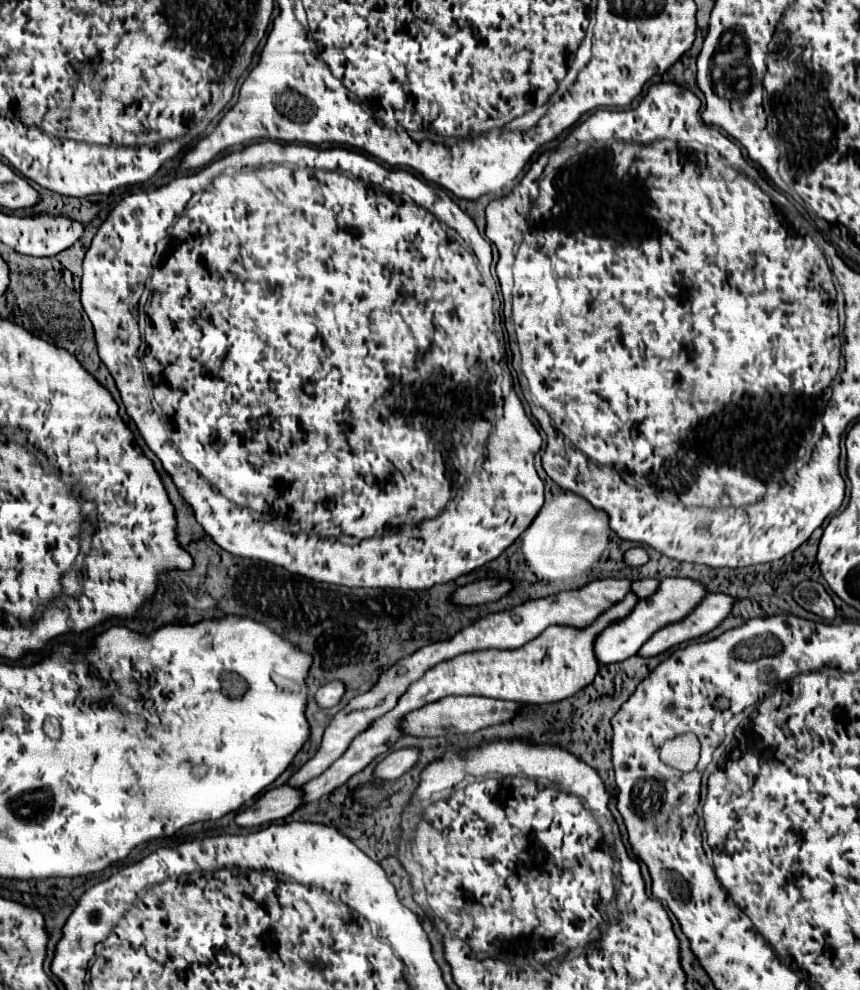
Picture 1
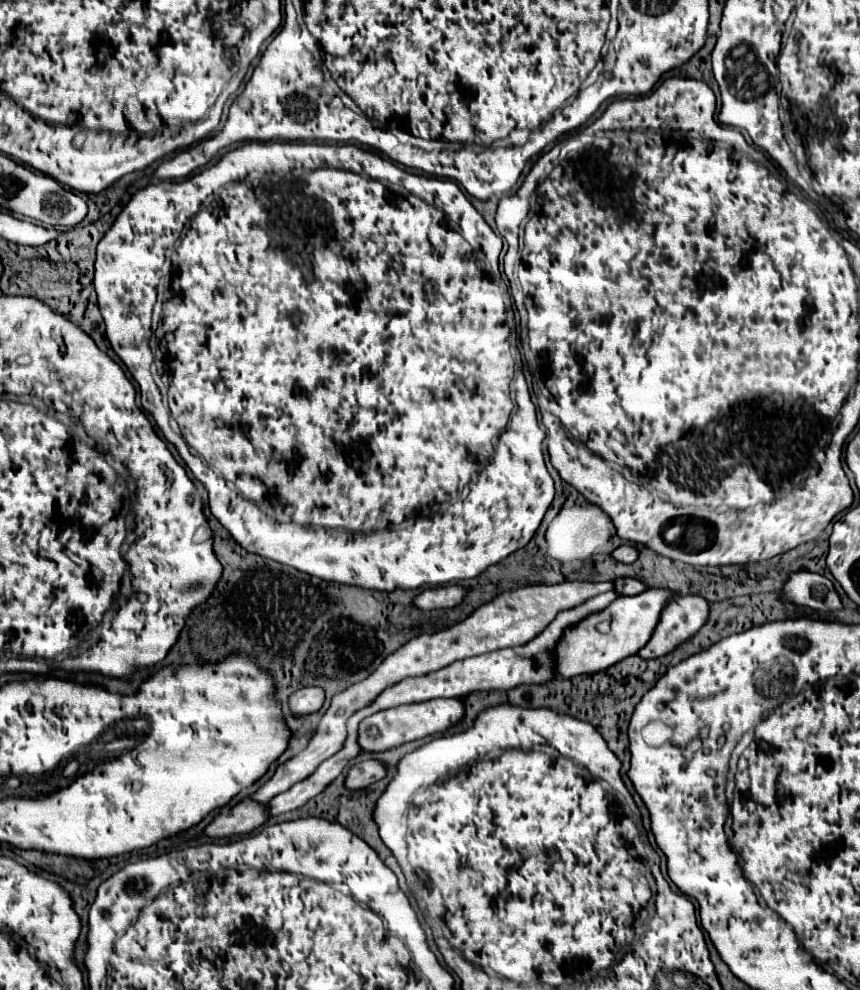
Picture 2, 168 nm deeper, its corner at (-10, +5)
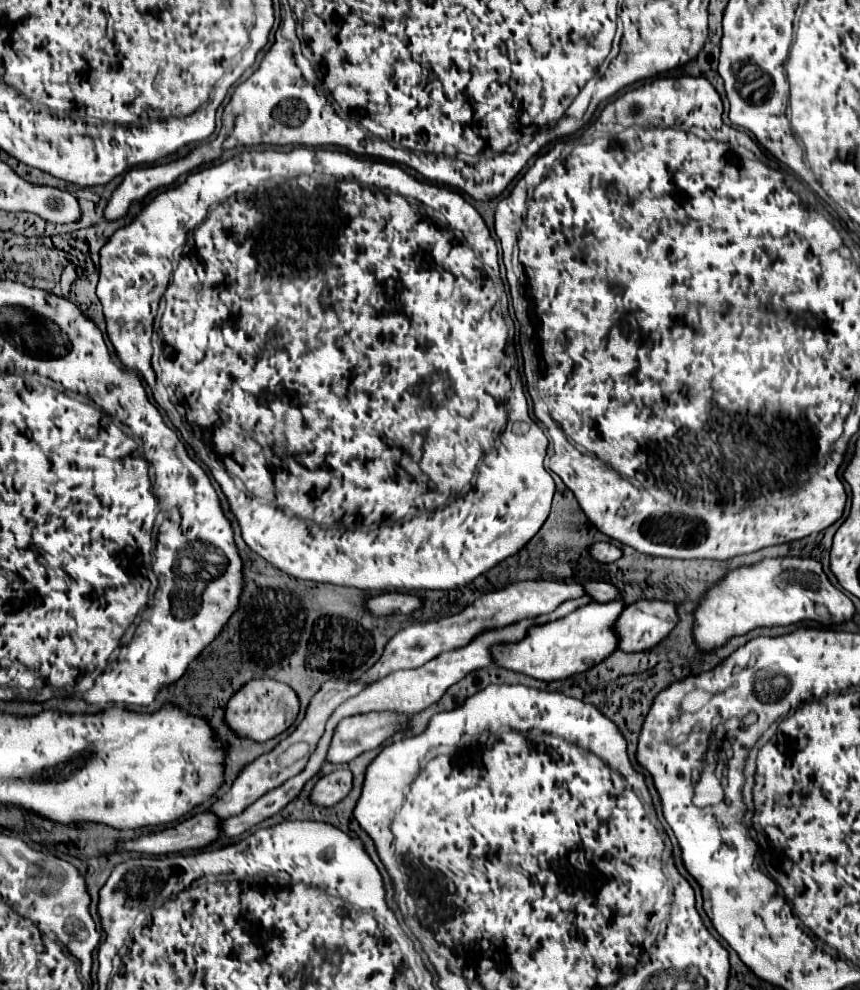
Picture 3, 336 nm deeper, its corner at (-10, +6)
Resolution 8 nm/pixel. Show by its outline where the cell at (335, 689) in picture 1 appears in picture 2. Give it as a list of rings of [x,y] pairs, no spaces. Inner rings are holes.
[[[301,688],[291,694],[289,708],[295,716],[307,716],[323,706],[325,692],[321,688]]]

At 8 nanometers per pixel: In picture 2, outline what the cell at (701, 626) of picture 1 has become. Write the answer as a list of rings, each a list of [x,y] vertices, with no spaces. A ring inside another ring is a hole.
[[[677,596],[665,604],[651,640],[641,648],[641,658],[659,658],[693,636],[705,622],[709,604],[701,596]]]

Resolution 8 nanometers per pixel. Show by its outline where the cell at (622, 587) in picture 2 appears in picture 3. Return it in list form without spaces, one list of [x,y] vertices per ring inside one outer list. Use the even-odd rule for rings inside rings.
[[[589,581],[583,585],[587,595],[591,595],[595,601],[601,601],[601,603],[607,603],[607,601],[613,601],[619,597],[619,589],[607,581]]]

